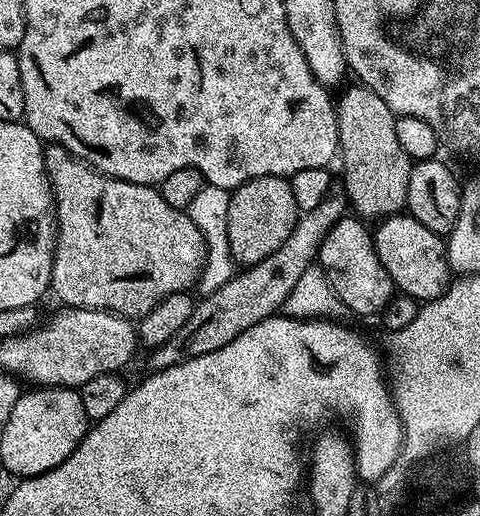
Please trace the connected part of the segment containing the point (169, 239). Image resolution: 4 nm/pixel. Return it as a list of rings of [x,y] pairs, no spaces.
[[[47,144],[43,150],[45,170],[51,183],[51,192],[55,196],[55,219],[57,221],[57,235],[55,238],[55,261],[51,271],[50,291],[60,300],[61,305],[67,308],[98,308],[100,312],[113,312],[116,316],[138,318],[149,314],[159,300],[164,300],[169,294],[186,292],[198,281],[199,273],[203,270],[203,262],[207,259],[207,247],[203,235],[197,226],[193,226],[190,216],[182,208],[169,206],[165,198],[161,198],[158,187],[149,184],[130,184],[112,176],[104,176],[96,172],[89,164],[84,164],[79,157],[65,150],[60,144]]]

